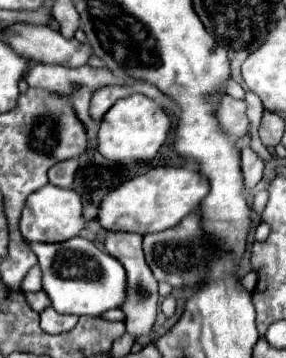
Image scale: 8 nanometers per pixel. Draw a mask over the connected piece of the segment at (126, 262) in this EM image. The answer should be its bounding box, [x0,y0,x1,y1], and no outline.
[104,231,162,339]

